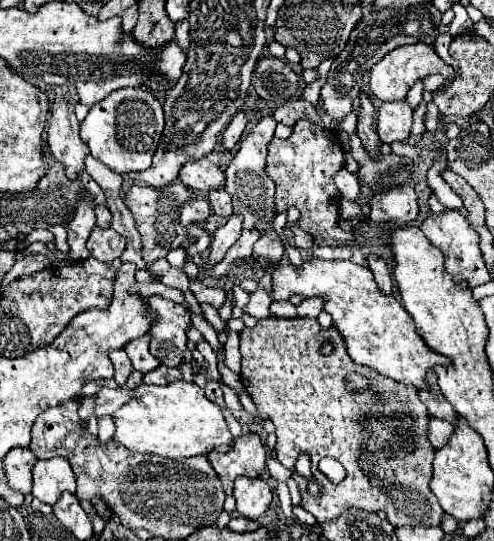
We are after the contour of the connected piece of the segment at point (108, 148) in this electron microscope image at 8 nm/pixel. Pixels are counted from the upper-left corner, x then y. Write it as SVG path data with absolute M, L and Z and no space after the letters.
M117 89L109 97L105 97L101 103L93 105L87 113L85 121L81 123L81 139L91 149L91 155L105 163L109 169L117 173L131 173L131 171L145 171L151 165L153 153L157 149L157 143L163 133L163 105L155 101L155 97L145 89Z

